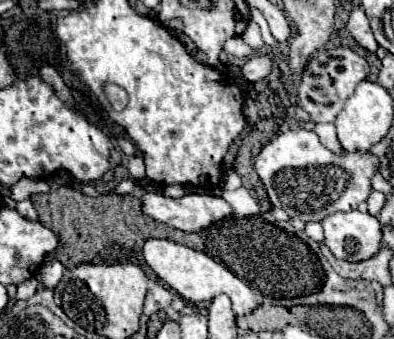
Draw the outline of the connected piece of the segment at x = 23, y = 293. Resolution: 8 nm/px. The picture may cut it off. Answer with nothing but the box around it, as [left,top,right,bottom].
[16,276,40,300]

